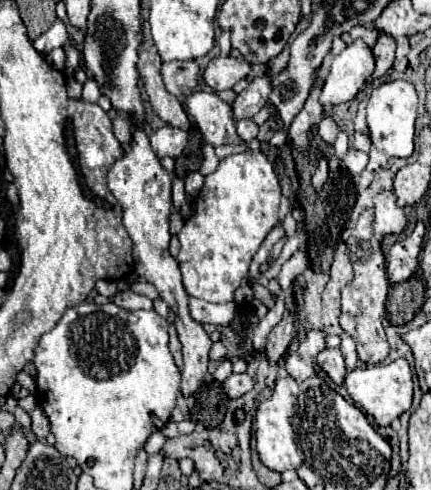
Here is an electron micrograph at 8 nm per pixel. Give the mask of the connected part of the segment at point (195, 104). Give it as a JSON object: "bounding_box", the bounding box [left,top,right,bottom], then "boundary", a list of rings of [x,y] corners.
{"bounding_box":[186,90,242,146],"boundary":[[[196,90],[186,98],[186,112],[194,118],[204,140],[212,146],[242,142],[236,134],[232,108],[216,92]]]}

